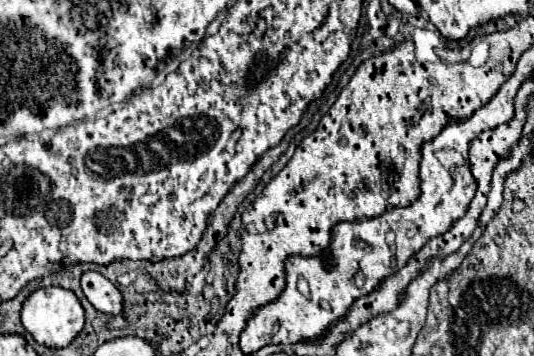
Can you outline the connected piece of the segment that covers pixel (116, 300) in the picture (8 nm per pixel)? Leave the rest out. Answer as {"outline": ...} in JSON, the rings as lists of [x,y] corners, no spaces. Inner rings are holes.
{"outline":[[[85,271],[81,275],[81,287],[85,297],[91,301],[91,305],[103,313],[121,313],[123,297],[117,291],[117,287],[103,277],[99,271]]]}

